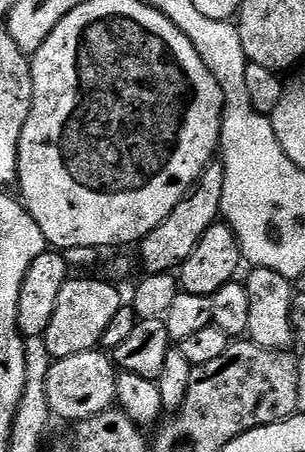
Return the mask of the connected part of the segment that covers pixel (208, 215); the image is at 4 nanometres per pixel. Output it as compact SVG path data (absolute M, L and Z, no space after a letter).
M215 160L198 177L198 185L182 199L180 204L158 225L155 230L142 239L142 266L146 274L168 274L181 268L192 256L208 228L219 221L224 196L224 168L221 161Z

